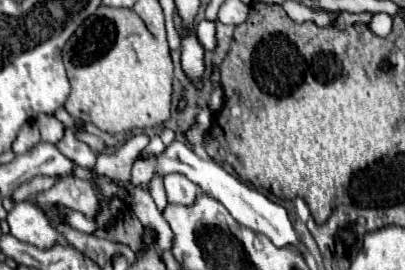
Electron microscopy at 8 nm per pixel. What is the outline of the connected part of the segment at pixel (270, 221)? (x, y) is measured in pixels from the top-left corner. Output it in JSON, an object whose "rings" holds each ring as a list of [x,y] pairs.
{"rings":[[[172,141],[166,151],[160,155],[160,157],[154,157],[154,159],[146,159],[146,161],[140,161],[136,159],[134,161],[134,167],[132,167],[132,185],[134,187],[140,187],[144,183],[148,183],[154,175],[154,171],[158,171],[160,175],[168,175],[168,173],[184,173],[190,181],[194,181],[204,193],[208,193],[210,197],[216,197],[230,213],[232,217],[252,229],[252,231],[258,231],[258,233],[264,233],[266,237],[270,237],[270,241],[276,245],[276,247],[284,247],[284,245],[296,245],[302,253],[306,251],[306,247],[300,243],[290,219],[288,219],[288,213],[282,205],[278,203],[272,203],[266,195],[258,193],[256,189],[248,187],[246,183],[242,183],[240,179],[236,179],[234,175],[230,175],[222,165],[218,165],[216,161],[212,159],[206,159],[206,157],[200,157],[196,155],[186,143],[182,141]]]}

